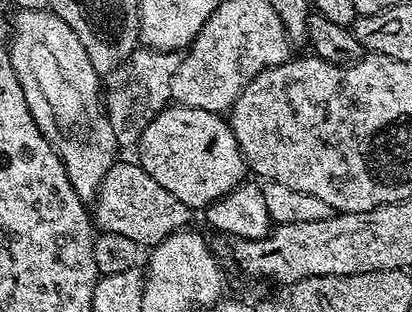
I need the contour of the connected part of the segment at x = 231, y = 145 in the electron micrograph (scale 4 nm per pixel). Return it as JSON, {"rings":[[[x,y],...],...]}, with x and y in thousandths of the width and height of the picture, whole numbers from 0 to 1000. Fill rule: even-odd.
{"rings":[[[420,333],[345,420],[335,462],[337,529],[422,638],[466,676],[493,676],[597,574],[592,500],[568,446],[561,397],[536,365]]]}

